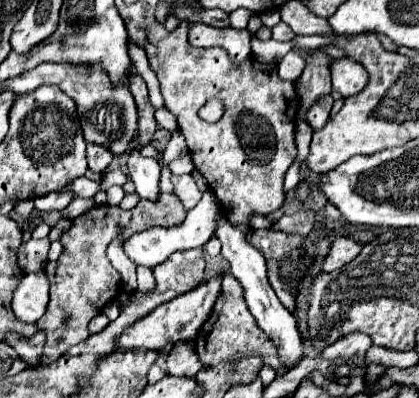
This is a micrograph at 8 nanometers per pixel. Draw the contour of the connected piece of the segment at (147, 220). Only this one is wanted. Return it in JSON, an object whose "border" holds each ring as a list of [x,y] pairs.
{"border":[[[163,193],[157,203],[139,201],[139,205],[131,211],[123,211],[111,205],[95,205],[71,221],[69,231],[63,233],[63,237],[59,239],[63,245],[63,253],[53,263],[53,273],[47,273],[51,281],[51,301],[45,315],[37,321],[39,331],[45,331],[45,349],[41,353],[41,365],[57,361],[69,347],[85,341],[89,337],[89,321],[99,315],[103,307],[107,307],[121,291],[121,275],[105,255],[109,243],[117,235],[121,235],[121,239],[129,239],[131,235],[149,227],[169,229],[181,225],[185,221],[185,215],[187,211],[175,195]]]}

